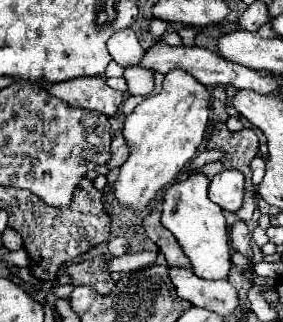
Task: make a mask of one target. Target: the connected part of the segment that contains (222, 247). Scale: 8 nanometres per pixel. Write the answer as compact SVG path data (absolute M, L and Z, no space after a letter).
M193 172L181 182L171 184L163 194L163 224L173 232L183 252L193 264L193 274L207 280L227 280L231 270L227 224L221 208L207 196L209 178L203 172Z

